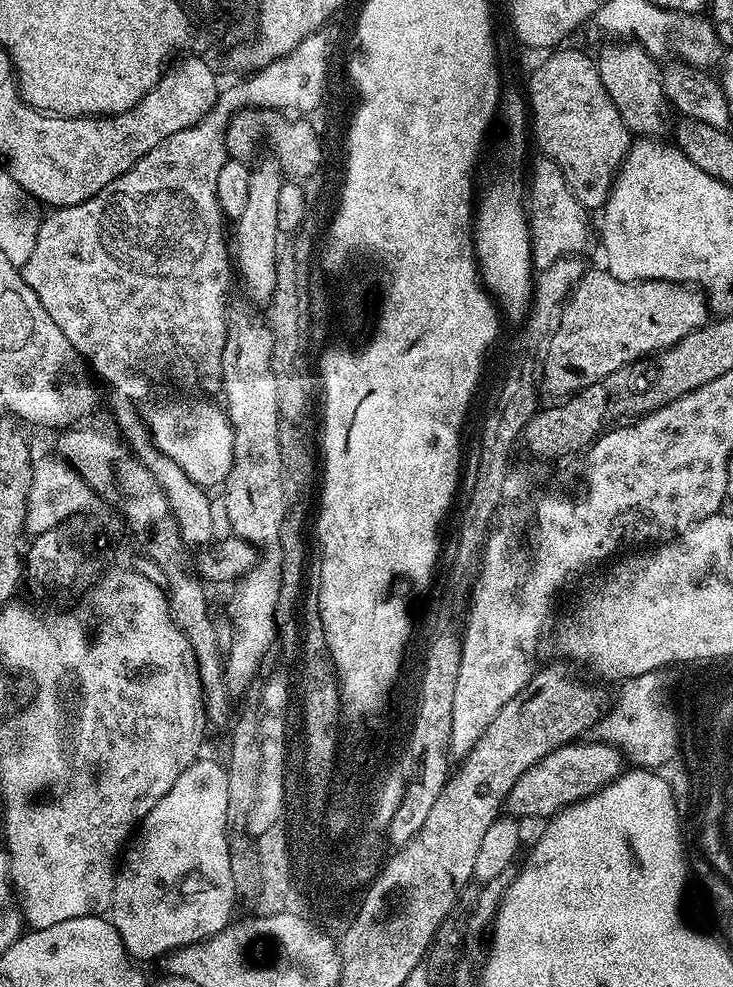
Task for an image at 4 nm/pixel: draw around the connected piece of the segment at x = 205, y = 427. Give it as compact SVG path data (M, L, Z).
M212 398L196 399L200 400L164 400L161 404L154 405L149 412L143 413L144 423L148 426L148 433L152 435L156 449L166 458L170 458L170 462L176 462L193 483L205 490L219 489L232 469L234 458L232 427L228 421L227 411L219 403L216 405Z

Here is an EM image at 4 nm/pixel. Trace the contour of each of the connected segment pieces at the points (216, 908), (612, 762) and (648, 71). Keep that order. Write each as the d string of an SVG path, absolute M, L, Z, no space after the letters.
M197 758L189 768L182 770L178 782L170 786L168 793L139 825L131 841L132 849L130 844L123 853L122 863L116 873L110 919L133 961L159 961L176 948L197 944L218 935L233 919L232 903L236 900L236 884L232 881L234 855L226 848L224 831L227 808L226 768L223 763L215 764L212 760L204 759Z
M603 742L584 743L563 744L561 748L546 754L546 758L530 766L530 770L526 770L526 774L522 774L518 782L514 782L506 801L507 811L512 811L513 813L509 813L516 818L521 818L520 816L551 818L563 808L569 808L571 804L585 800L587 796L593 796L621 775L626 761L620 749Z
M616 42L613 48L608 48L600 57L596 56L594 63L602 86L606 86L606 94L610 94L610 98L614 102L614 106L618 106L618 114L622 114L622 122L626 122L628 131L640 138L656 138L661 134L664 128L664 108L666 109L666 101L664 98L664 87L660 85L662 75L661 69L656 69L657 64L653 57L648 55L640 44L635 42Z

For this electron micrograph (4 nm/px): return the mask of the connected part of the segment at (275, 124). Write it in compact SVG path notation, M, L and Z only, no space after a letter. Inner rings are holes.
M241 110L233 116L232 121L226 126L226 150L230 153L231 159L247 161L249 159L248 152L252 152L259 142L260 136L256 132L260 132L264 128L266 135L272 139L271 155L279 162L280 167L288 178L312 178L321 171L322 150L320 149L320 137L317 129L312 129L307 124L307 119L292 118L296 120L287 120L287 115L277 114L275 111L268 110L257 120L252 120L253 113L248 110Z

